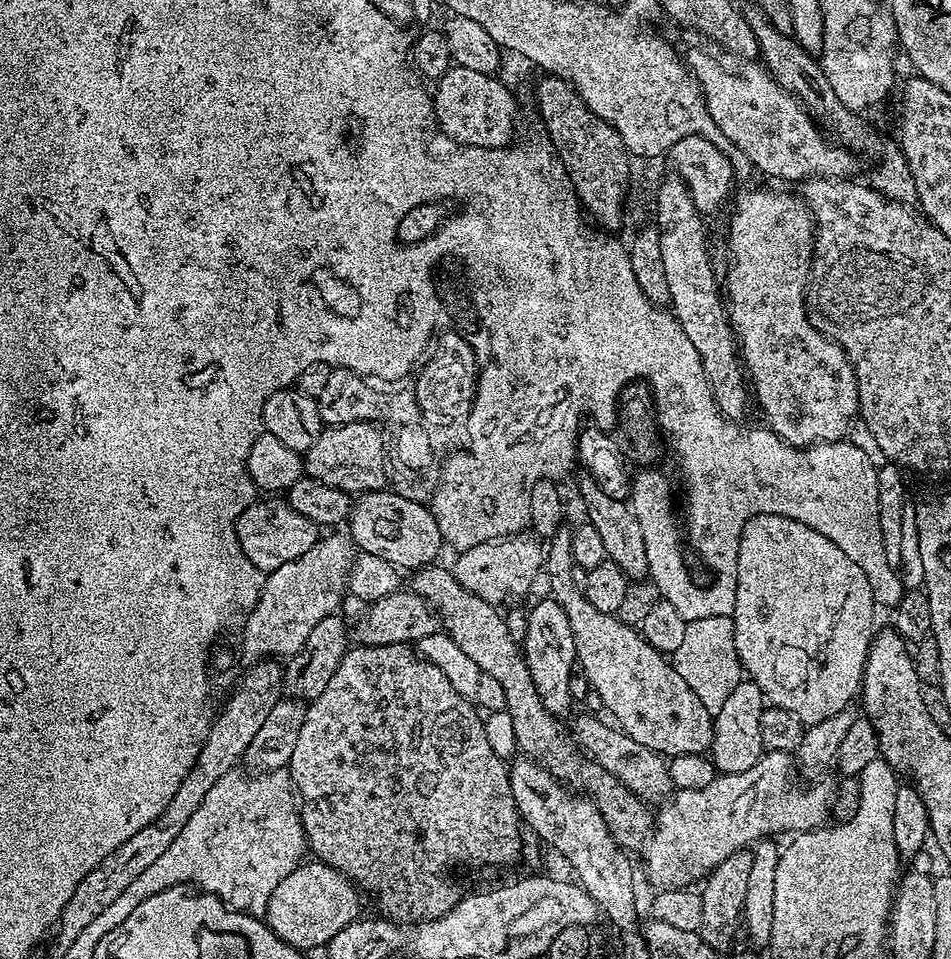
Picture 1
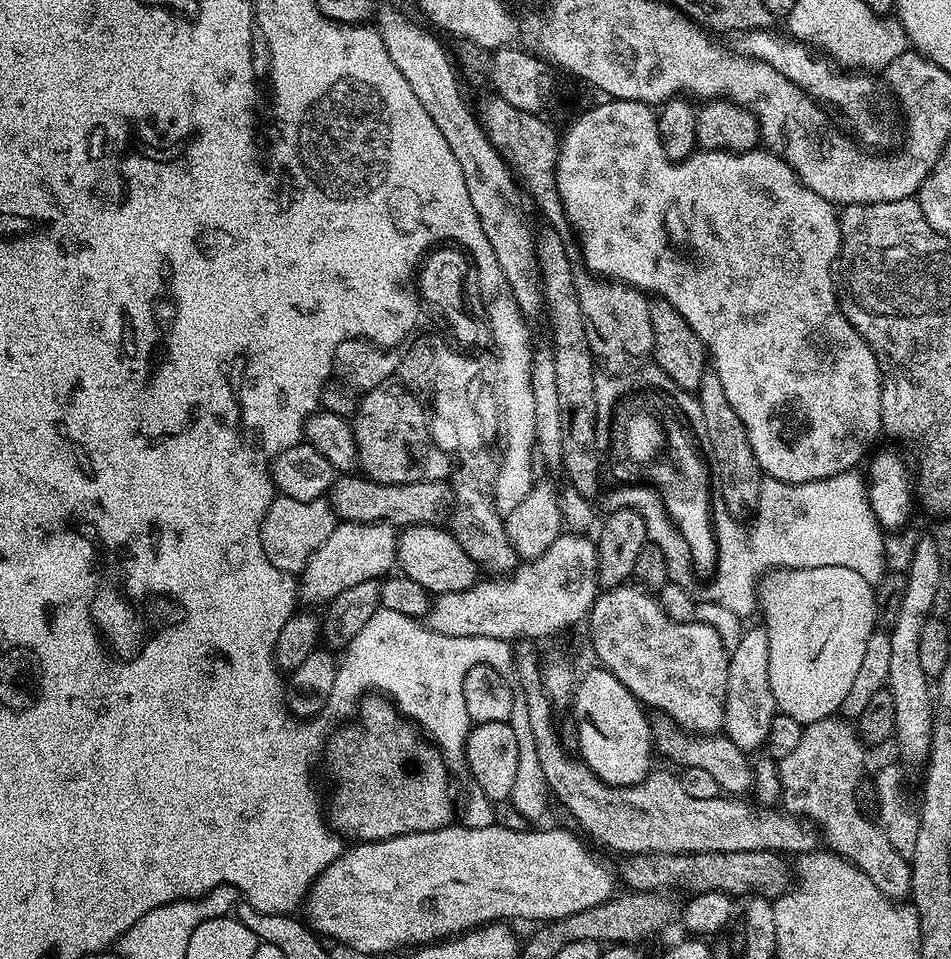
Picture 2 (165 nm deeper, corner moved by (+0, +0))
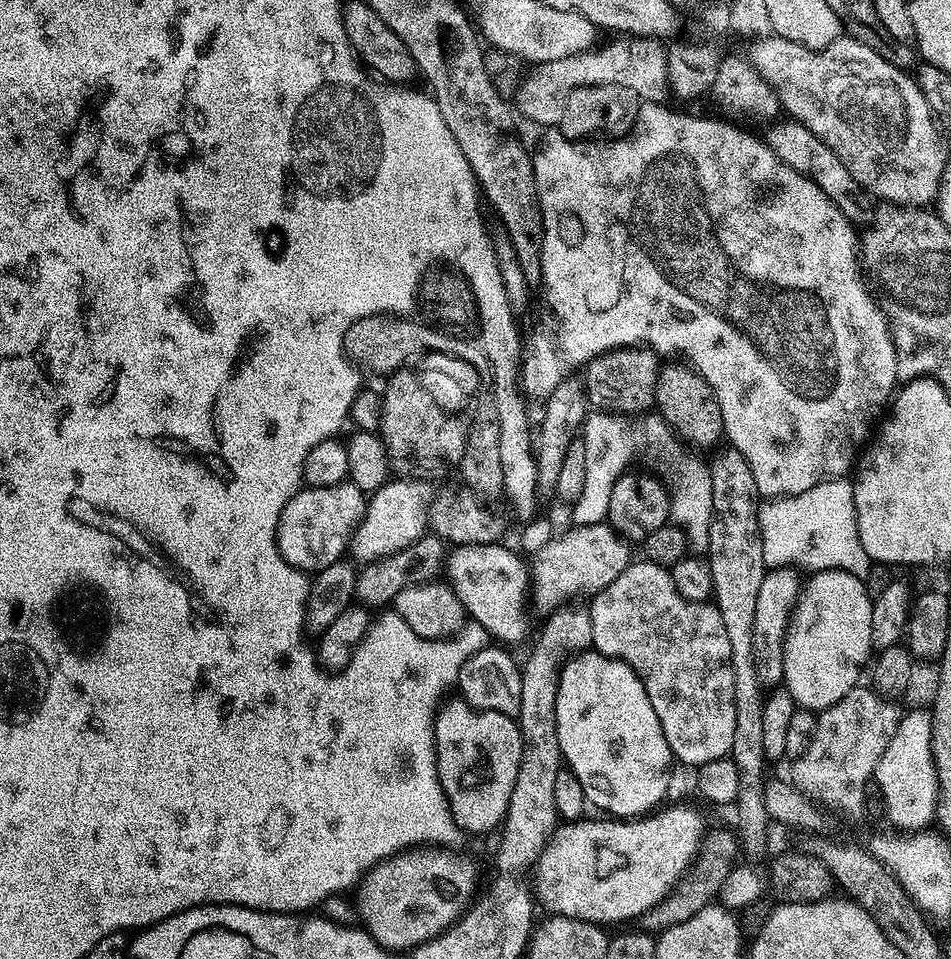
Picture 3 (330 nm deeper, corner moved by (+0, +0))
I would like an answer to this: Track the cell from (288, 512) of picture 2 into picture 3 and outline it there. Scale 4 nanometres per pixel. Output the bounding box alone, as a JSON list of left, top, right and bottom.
[276,479,368,574]

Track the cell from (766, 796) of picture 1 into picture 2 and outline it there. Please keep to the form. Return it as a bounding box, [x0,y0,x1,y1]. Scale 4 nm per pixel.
[779,718,912,902]

